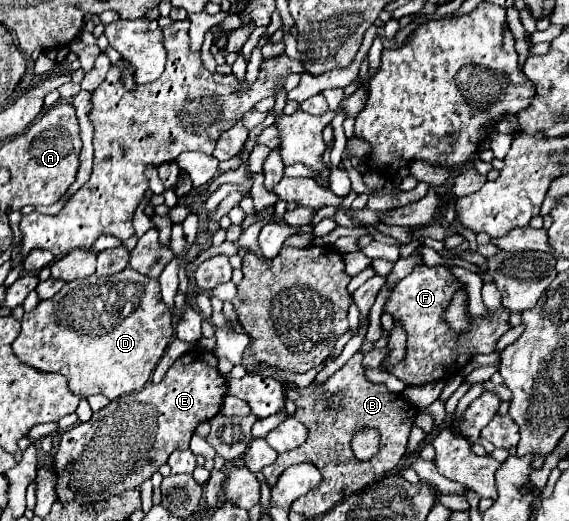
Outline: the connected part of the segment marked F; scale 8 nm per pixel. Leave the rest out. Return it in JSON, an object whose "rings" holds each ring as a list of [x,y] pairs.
{"rings":[[[416,266],[410,276],[395,286],[384,310],[396,322],[400,322],[406,330],[406,356],[400,364],[386,368],[388,374],[394,374],[402,382],[410,386],[420,386],[428,382],[450,380],[476,356],[476,354],[490,354],[496,350],[496,342],[502,334],[506,334],[512,326],[508,322],[510,310],[498,308],[488,312],[488,316],[472,316],[469,314],[471,324],[462,334],[456,334],[446,322],[444,312],[450,306],[452,296],[462,288],[462,282],[445,266]]]}

